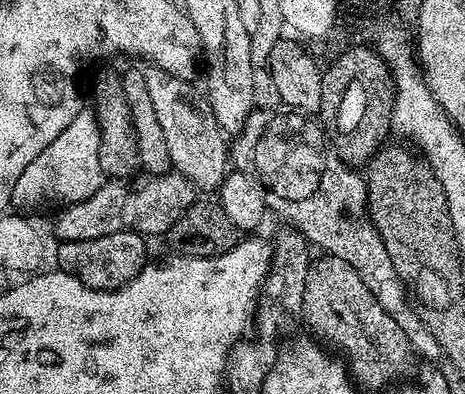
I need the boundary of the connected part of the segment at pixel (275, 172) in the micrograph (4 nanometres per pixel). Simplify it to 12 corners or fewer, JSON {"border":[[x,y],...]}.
{"border":[[254,110],[230,152],[309,245],[358,270],[417,357],[440,360],[311,115]]}

